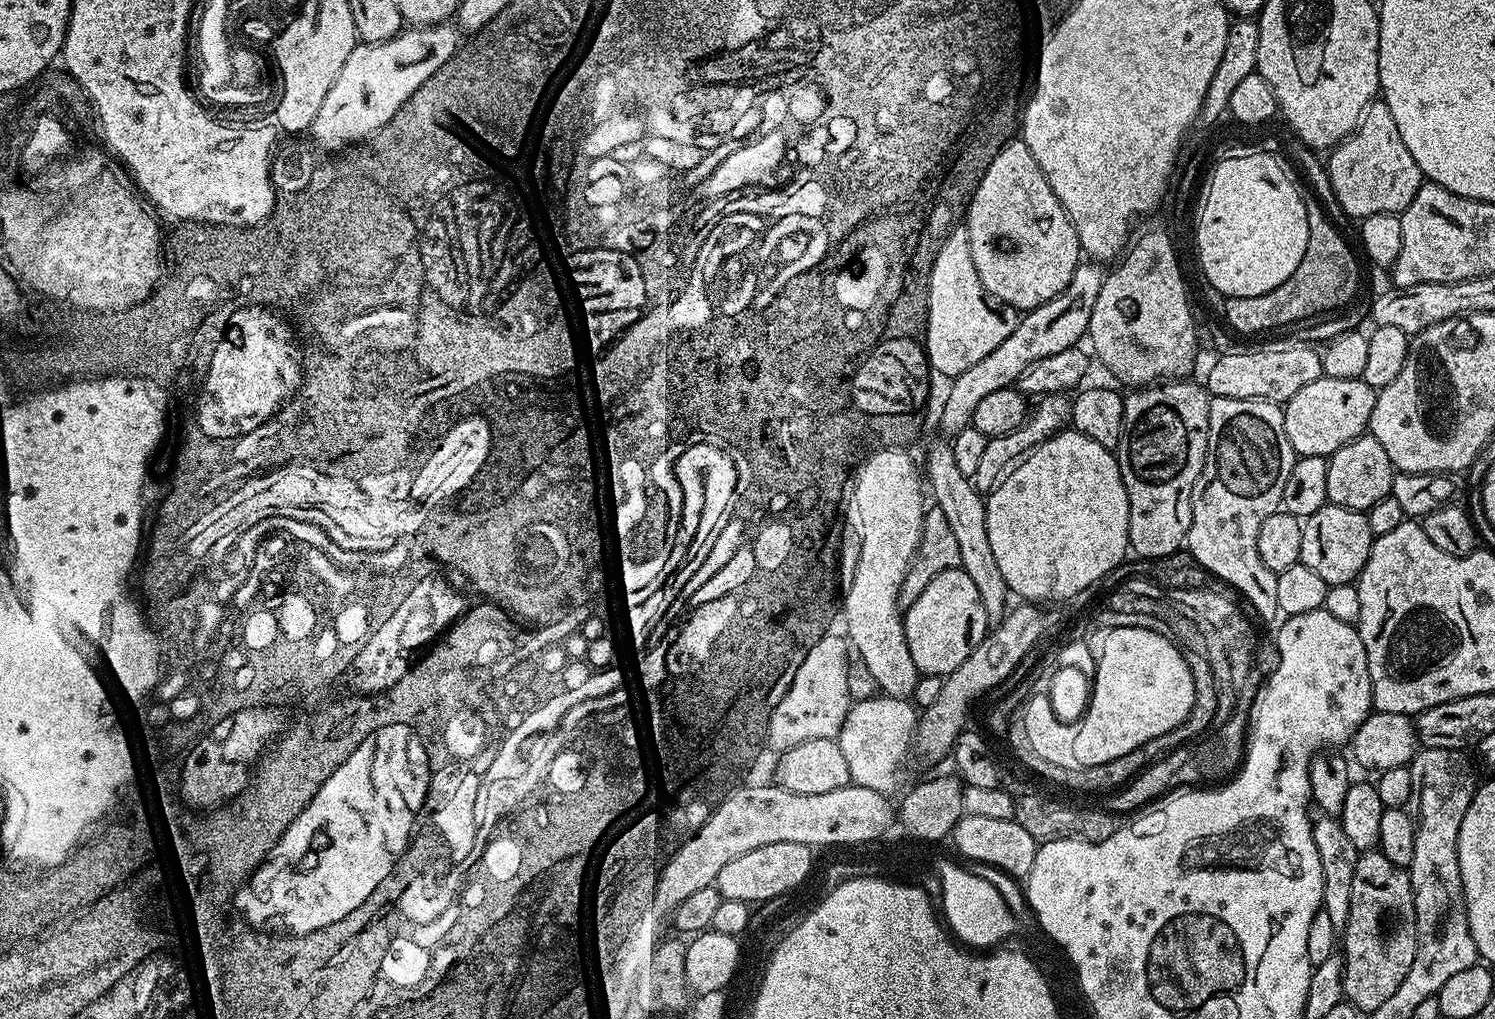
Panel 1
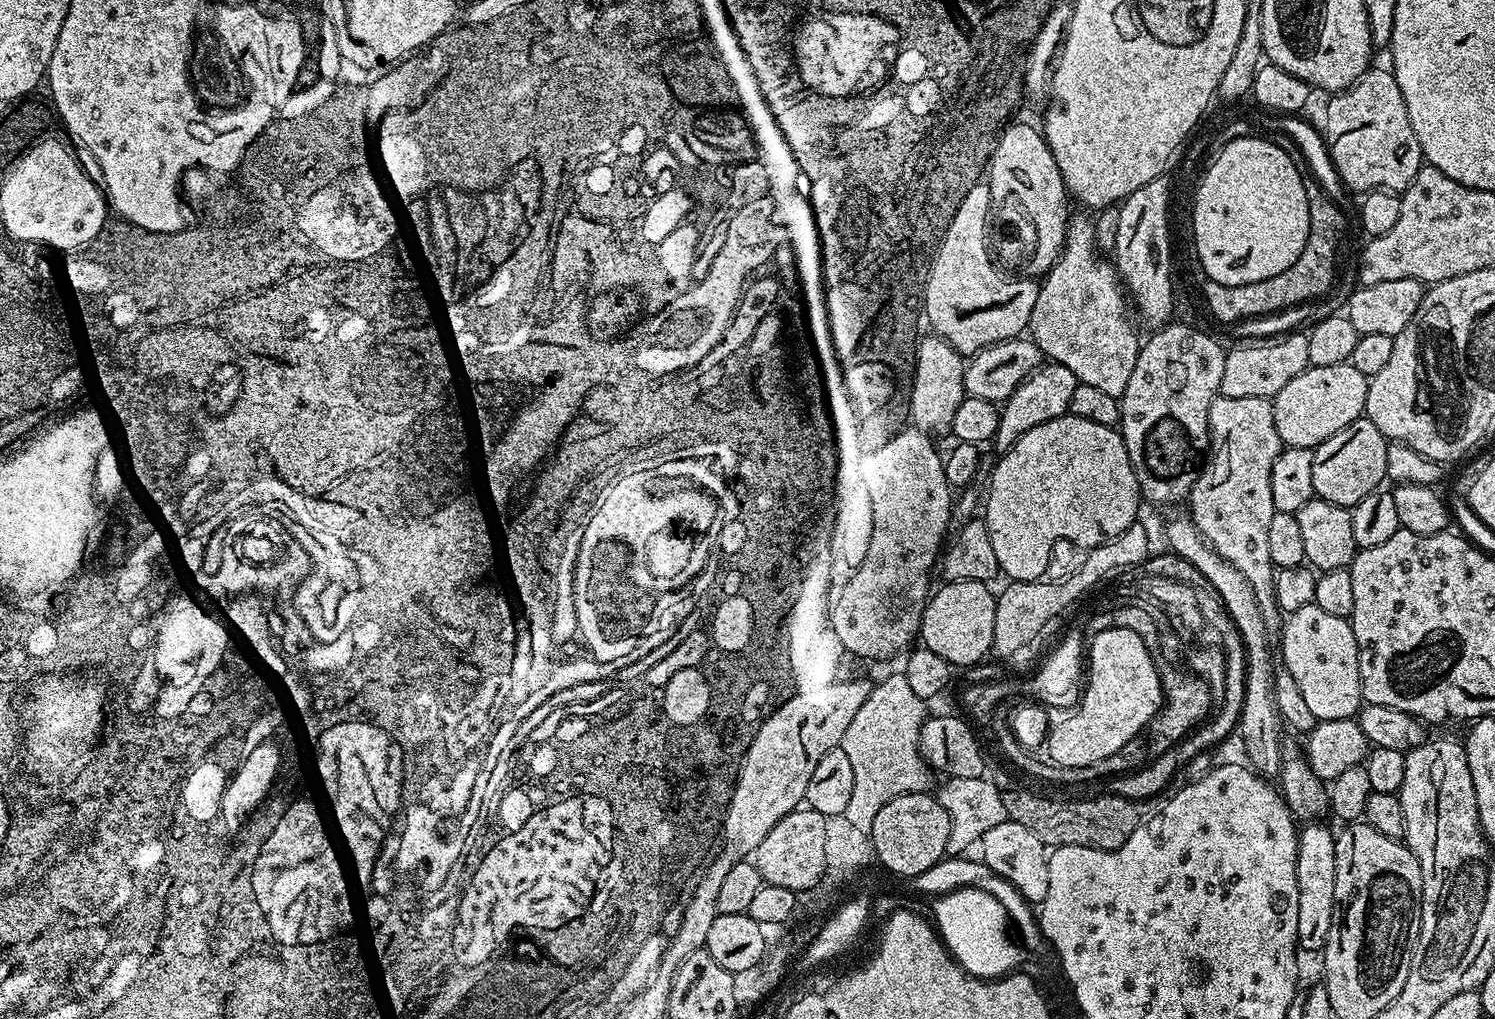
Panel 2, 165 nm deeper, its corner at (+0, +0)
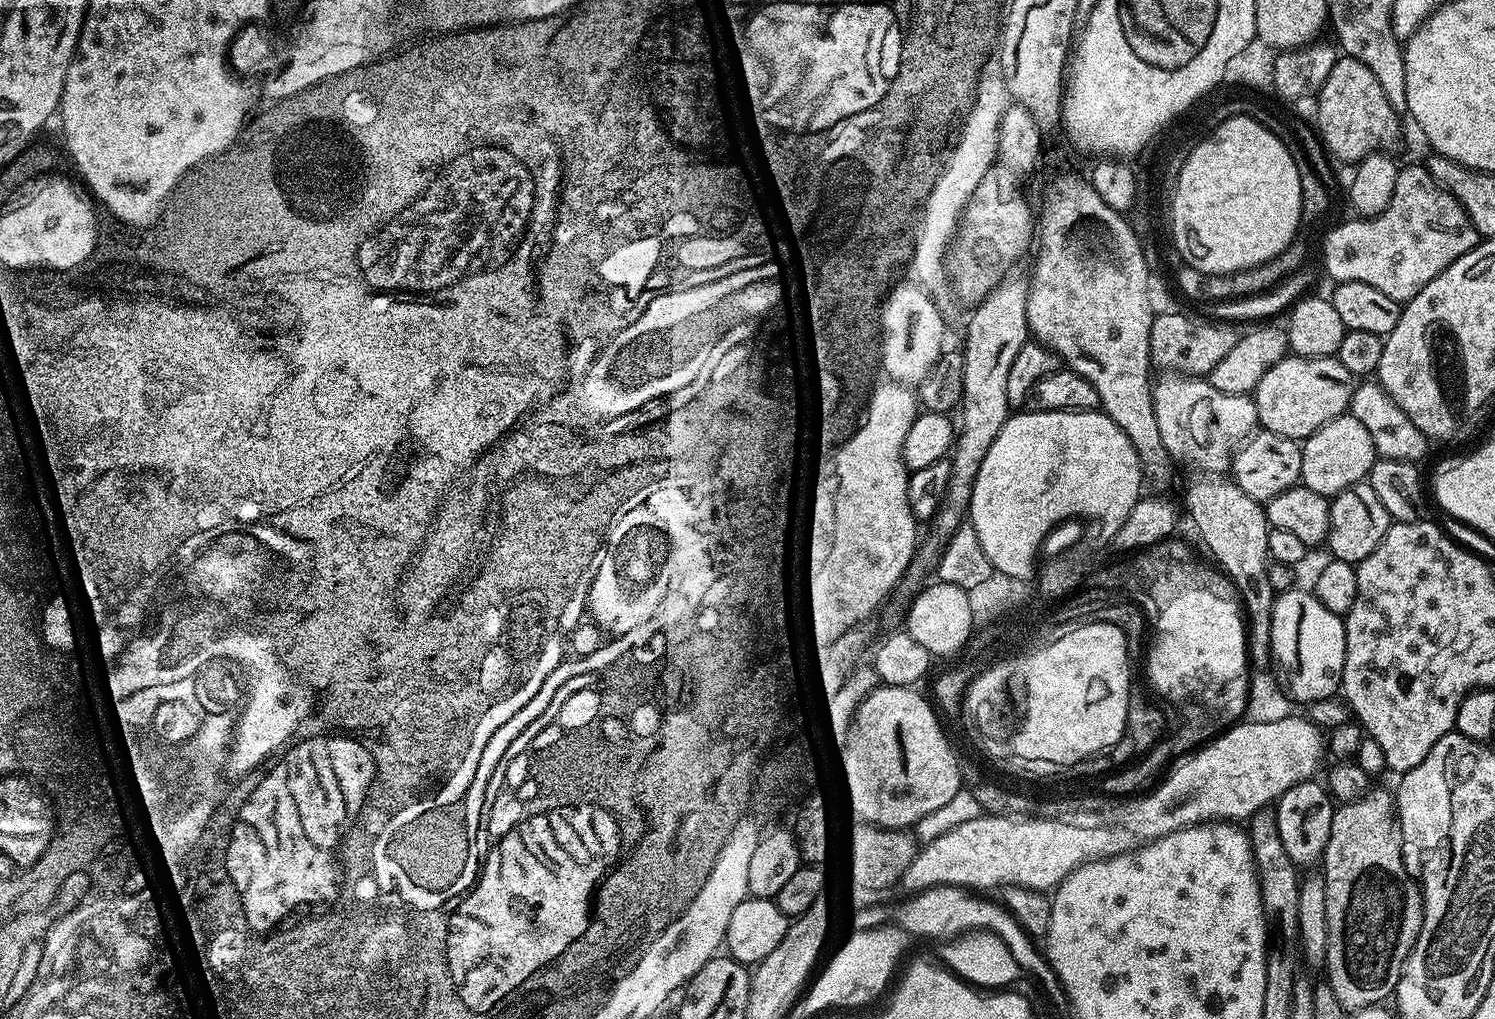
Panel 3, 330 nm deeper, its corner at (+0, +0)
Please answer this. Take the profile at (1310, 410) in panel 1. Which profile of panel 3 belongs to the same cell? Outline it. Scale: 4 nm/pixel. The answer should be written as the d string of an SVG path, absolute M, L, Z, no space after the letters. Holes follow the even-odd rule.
M1289 354L1282 362L1270 366L1266 374L1262 374L1262 382L1258 382L1254 399L1256 401L1256 419L1259 427L1265 432L1282 434L1286 438L1303 442L1313 436L1319 428L1326 426L1334 418L1345 415L1352 402L1354 377L1342 362L1335 356L1298 356Z

